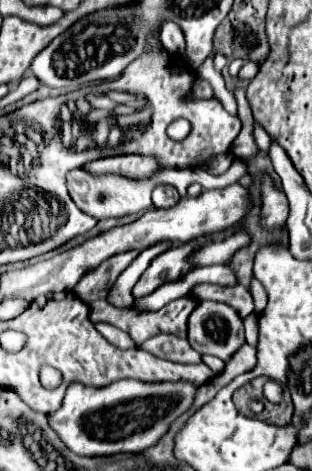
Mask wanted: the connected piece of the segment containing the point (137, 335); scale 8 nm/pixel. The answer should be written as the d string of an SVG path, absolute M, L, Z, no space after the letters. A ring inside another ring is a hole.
M186 295L186 297L180 297L180 299L164 305L158 311L138 311L136 307L118 309L108 299L100 299L100 301L90 305L90 321L94 321L94 323L96 321L110 323L110 325L126 331L136 341L136 345L142 345L146 339L150 339L150 337L154 337L158 333L172 333L172 335L178 335L178 337L186 337L188 335L188 315L194 311L196 303L198 303L196 297Z

